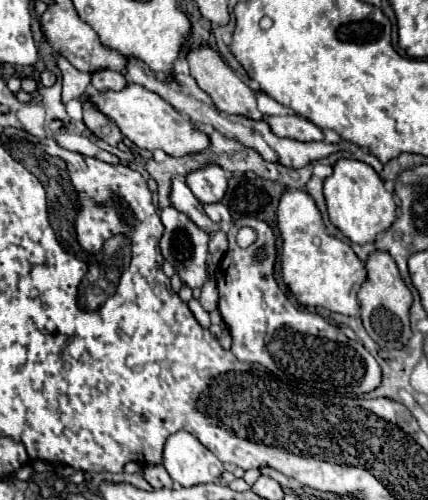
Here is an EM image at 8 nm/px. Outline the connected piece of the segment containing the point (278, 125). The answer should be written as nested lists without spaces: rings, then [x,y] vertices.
[[[297,114],[289,116],[269,116],[267,124],[271,130],[281,138],[293,138],[299,142],[311,142],[311,140],[325,140],[325,134],[319,126],[315,126],[311,120],[301,118]]]

